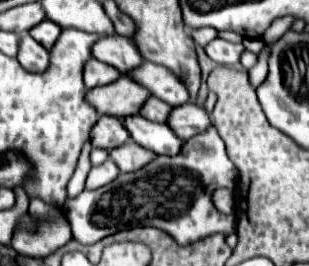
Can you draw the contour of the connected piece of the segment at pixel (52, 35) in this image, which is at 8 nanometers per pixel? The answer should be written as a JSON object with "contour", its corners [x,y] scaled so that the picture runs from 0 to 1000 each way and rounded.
{"contour":[[[139,75],[139,83],[120,90],[113,105],[100,105],[94,128],[100,128],[113,150],[126,150],[126,165],[139,165],[152,188],[165,188],[172,165],[184,158],[191,128],[197,128],[197,105],[191,105],[178,83],[165,83],[165,75]]]}

